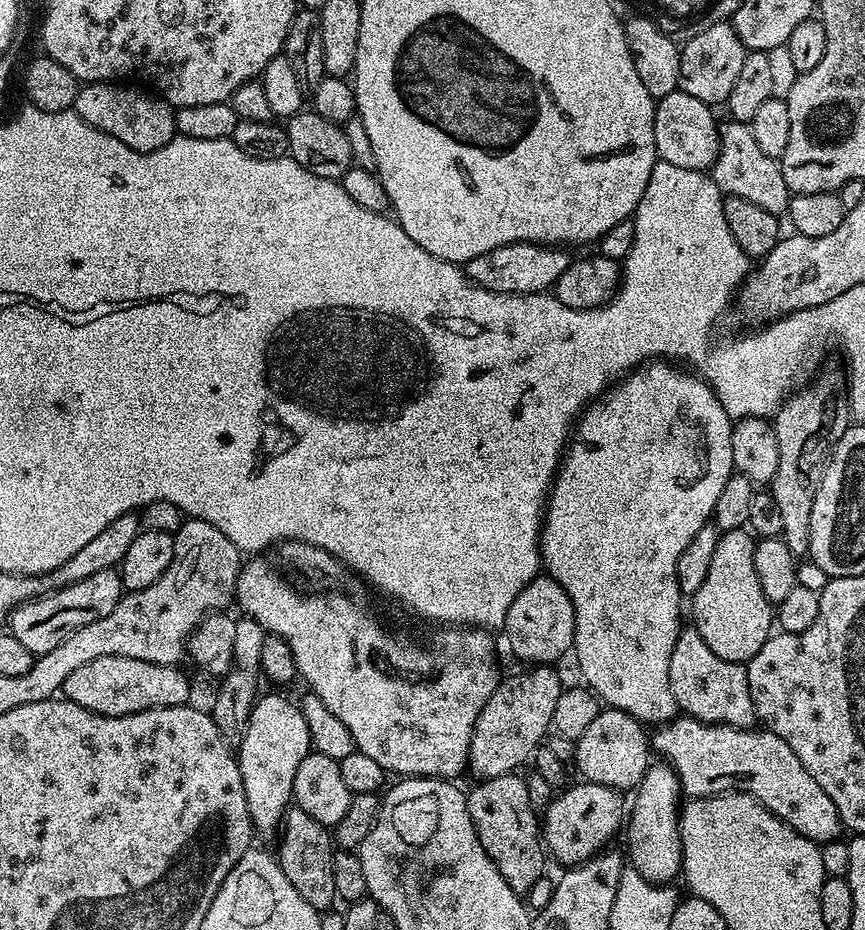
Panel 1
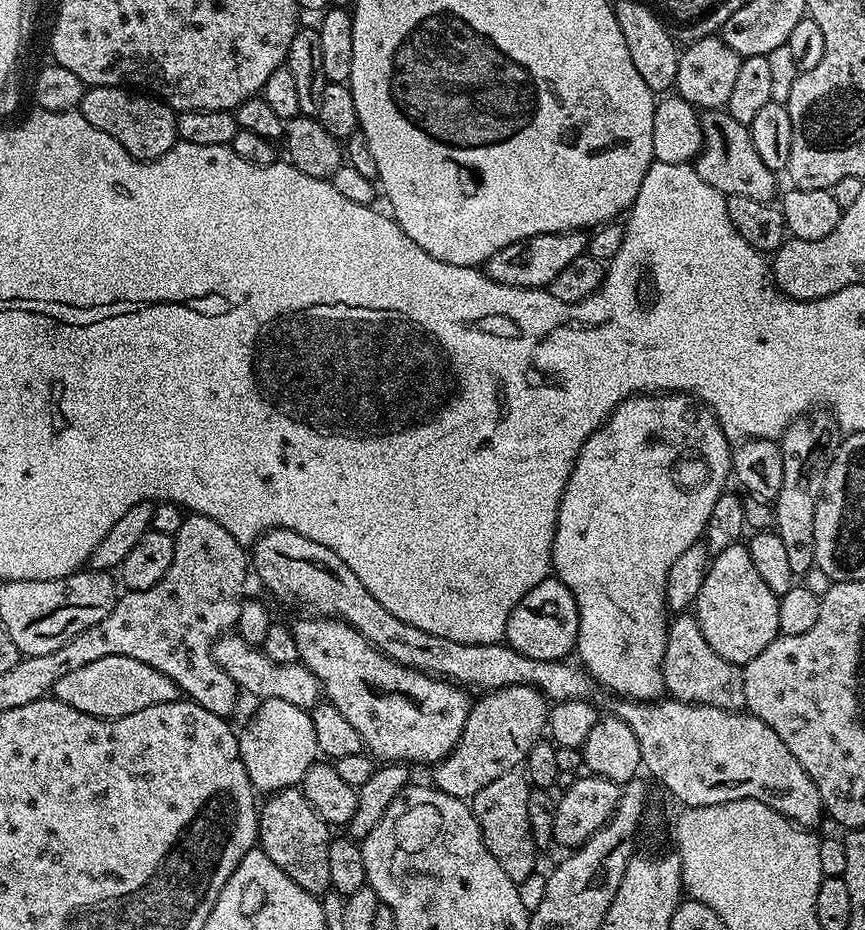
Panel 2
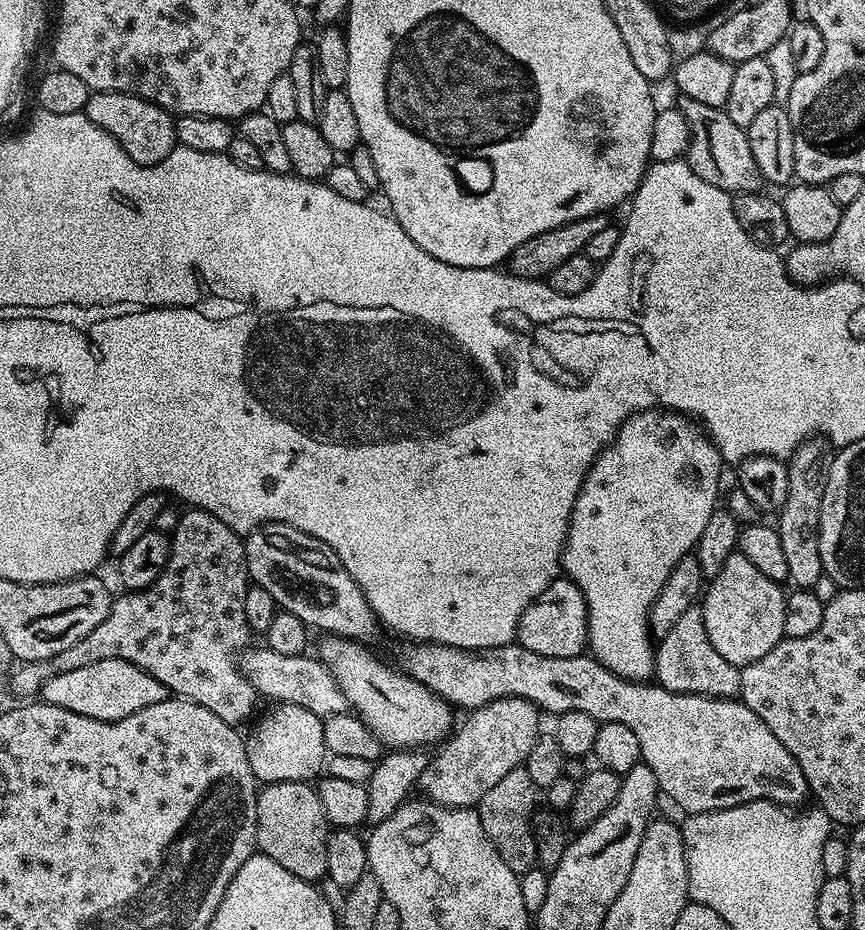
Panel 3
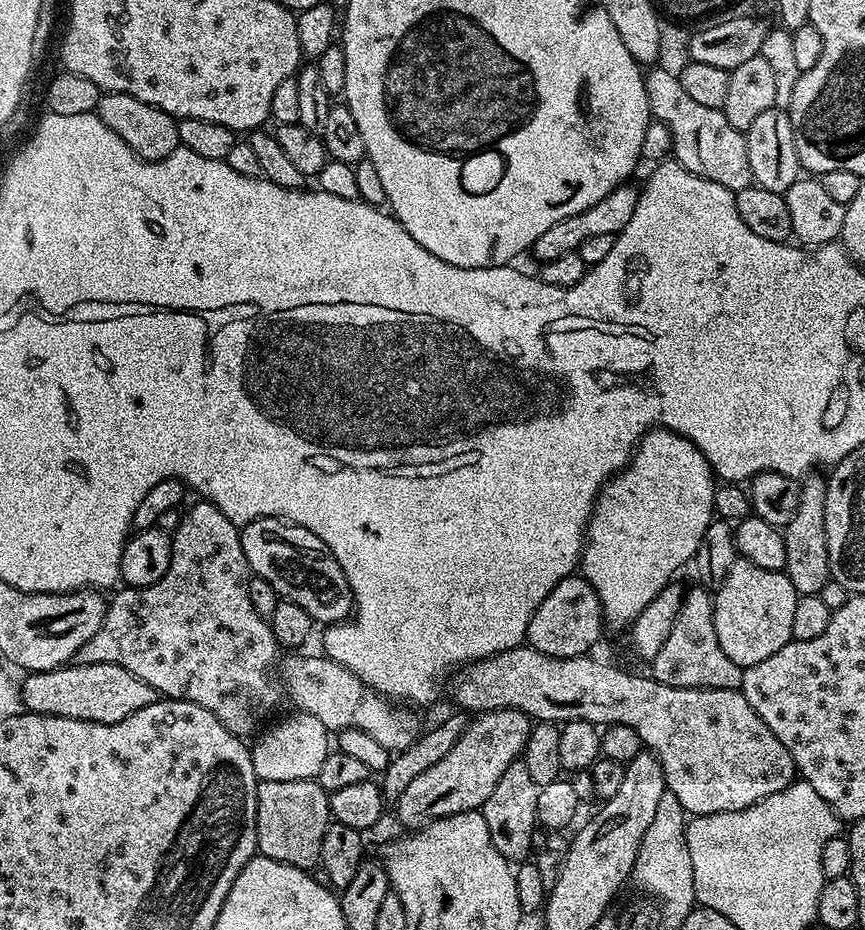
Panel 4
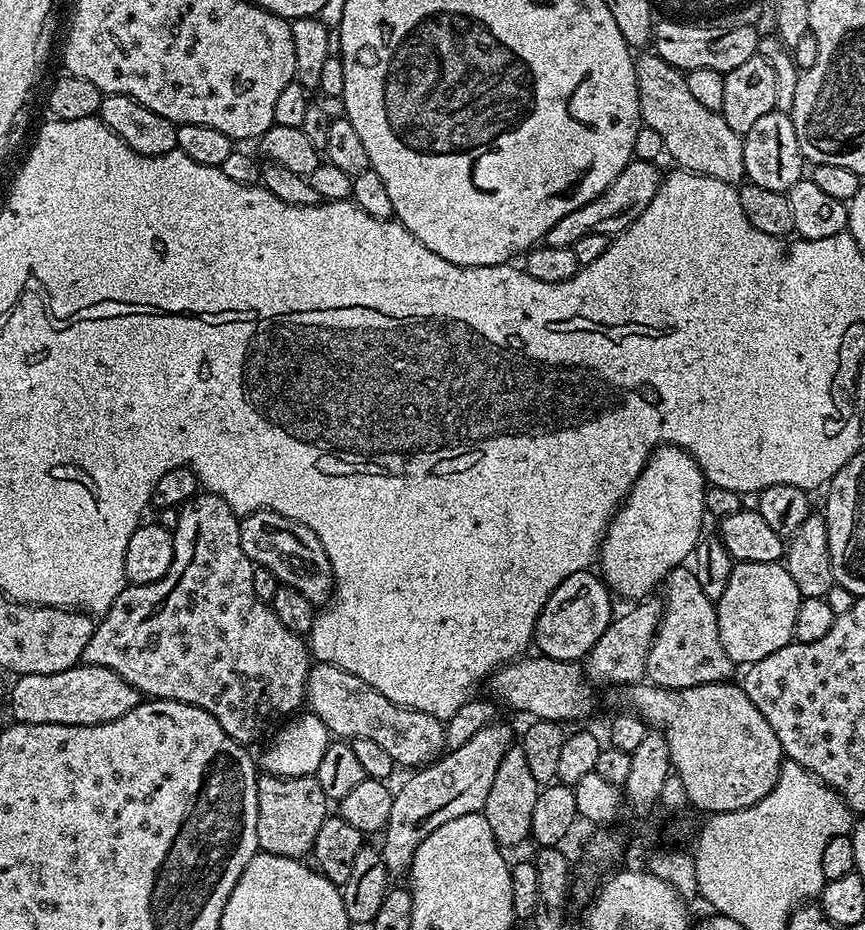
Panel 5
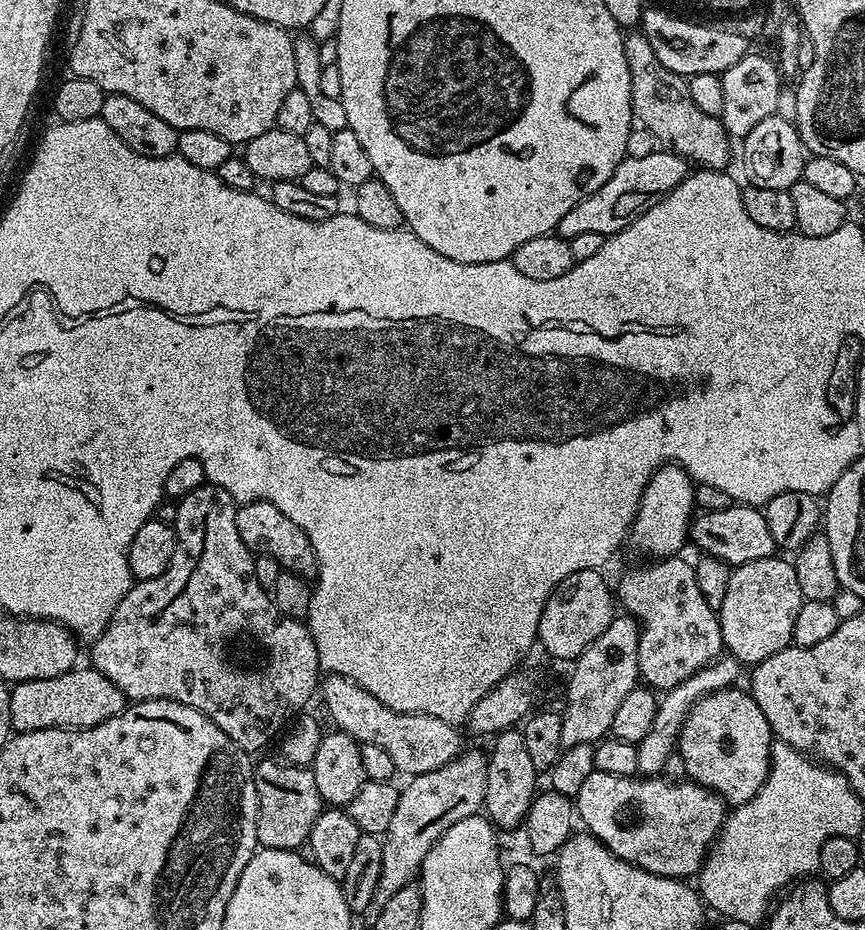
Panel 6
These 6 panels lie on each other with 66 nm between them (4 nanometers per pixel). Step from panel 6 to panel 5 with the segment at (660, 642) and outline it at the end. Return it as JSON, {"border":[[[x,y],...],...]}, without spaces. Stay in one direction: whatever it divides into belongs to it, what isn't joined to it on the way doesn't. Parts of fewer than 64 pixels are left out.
{"border":[[[681,566],[674,569],[664,581],[662,592],[668,595],[668,600],[663,601],[664,614],[660,618],[656,637],[646,658],[647,679],[660,688],[678,689],[731,681],[734,665],[726,650],[722,650],[722,638],[718,638],[715,603],[710,598],[706,598],[706,594],[702,594],[702,586],[698,586],[698,578],[694,578],[691,567]]]}

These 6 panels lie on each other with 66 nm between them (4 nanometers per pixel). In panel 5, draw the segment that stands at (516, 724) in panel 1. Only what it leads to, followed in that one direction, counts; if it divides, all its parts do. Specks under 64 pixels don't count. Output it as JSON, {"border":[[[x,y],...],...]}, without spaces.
{"border":[[[502,720],[493,721],[482,730],[478,730],[467,744],[460,746],[458,750],[447,751],[431,764],[413,771],[409,775],[411,777],[400,788],[397,787],[392,797],[390,820],[382,834],[384,842],[380,844],[389,875],[393,877],[405,875],[411,867],[418,846],[443,823],[450,822],[453,818],[460,818],[463,814],[483,811],[486,797],[490,794],[491,783],[494,782],[495,771],[498,770],[500,761],[508,753],[513,742],[511,728],[502,723]]]}

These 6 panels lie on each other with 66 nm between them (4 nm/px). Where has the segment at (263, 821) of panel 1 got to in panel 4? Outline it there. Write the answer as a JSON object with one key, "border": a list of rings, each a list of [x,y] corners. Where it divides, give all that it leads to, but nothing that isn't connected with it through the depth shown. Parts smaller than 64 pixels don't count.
{"border":[[[299,710],[293,713],[293,716],[288,716],[277,724],[269,723],[269,728],[265,727],[251,741],[250,751],[257,781],[314,780],[319,777],[322,762],[326,762],[330,751],[330,733],[322,726],[322,722],[318,722],[318,718]]]}

